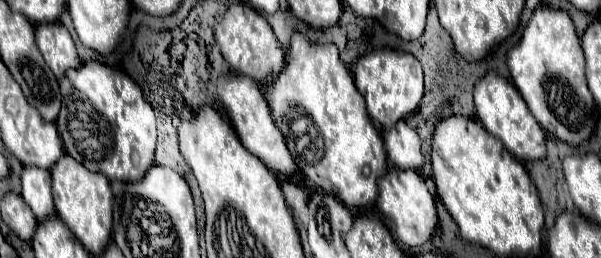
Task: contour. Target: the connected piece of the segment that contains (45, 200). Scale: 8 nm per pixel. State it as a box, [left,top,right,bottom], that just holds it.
[22,166,54,222]

